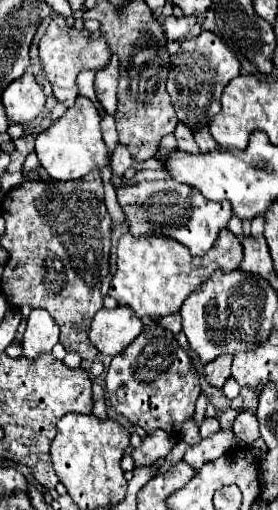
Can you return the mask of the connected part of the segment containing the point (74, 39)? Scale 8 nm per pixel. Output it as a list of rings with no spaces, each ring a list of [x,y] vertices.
[[[51,16],[51,22],[39,42],[39,54],[43,60],[45,76],[53,86],[53,96],[59,102],[63,102],[65,106],[71,106],[73,100],[77,98],[77,82],[75,82],[77,74],[81,70],[101,70],[111,58],[107,40],[103,40],[101,36],[97,40],[93,40],[93,38],[77,32],[75,28],[67,28],[67,22],[63,16]]]

